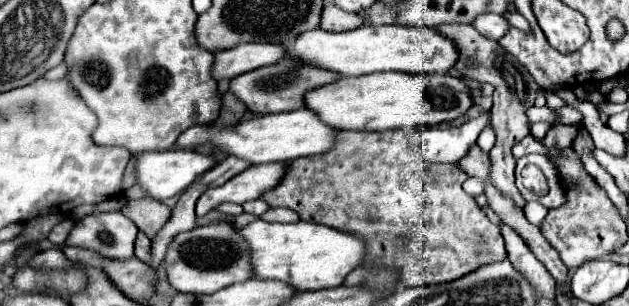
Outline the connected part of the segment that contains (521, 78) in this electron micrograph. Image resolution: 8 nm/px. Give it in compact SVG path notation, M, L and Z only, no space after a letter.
M444 23L434 27L436 33L448 37L456 49L458 49L458 61L454 65L454 69L470 81L476 83L490 83L494 87L494 105L490 109L490 125L496 131L496 145L490 151L490 159L492 159L492 183L496 183L496 187L500 187L500 191L504 191L504 195L512 195L512 199L516 201L518 207L524 205L524 199L520 195L520 191L516 189L514 183L514 169L516 169L516 159L512 157L510 149L514 143L518 143L520 139L524 139L530 133L528 127L528 119L524 115L524 111L528 107L534 105L538 87L536 81L528 75L528 71L524 71L524 67L520 67L520 61L512 55L508 55L496 41L484 39L476 29L472 29L470 25L462 25L462 23Z

